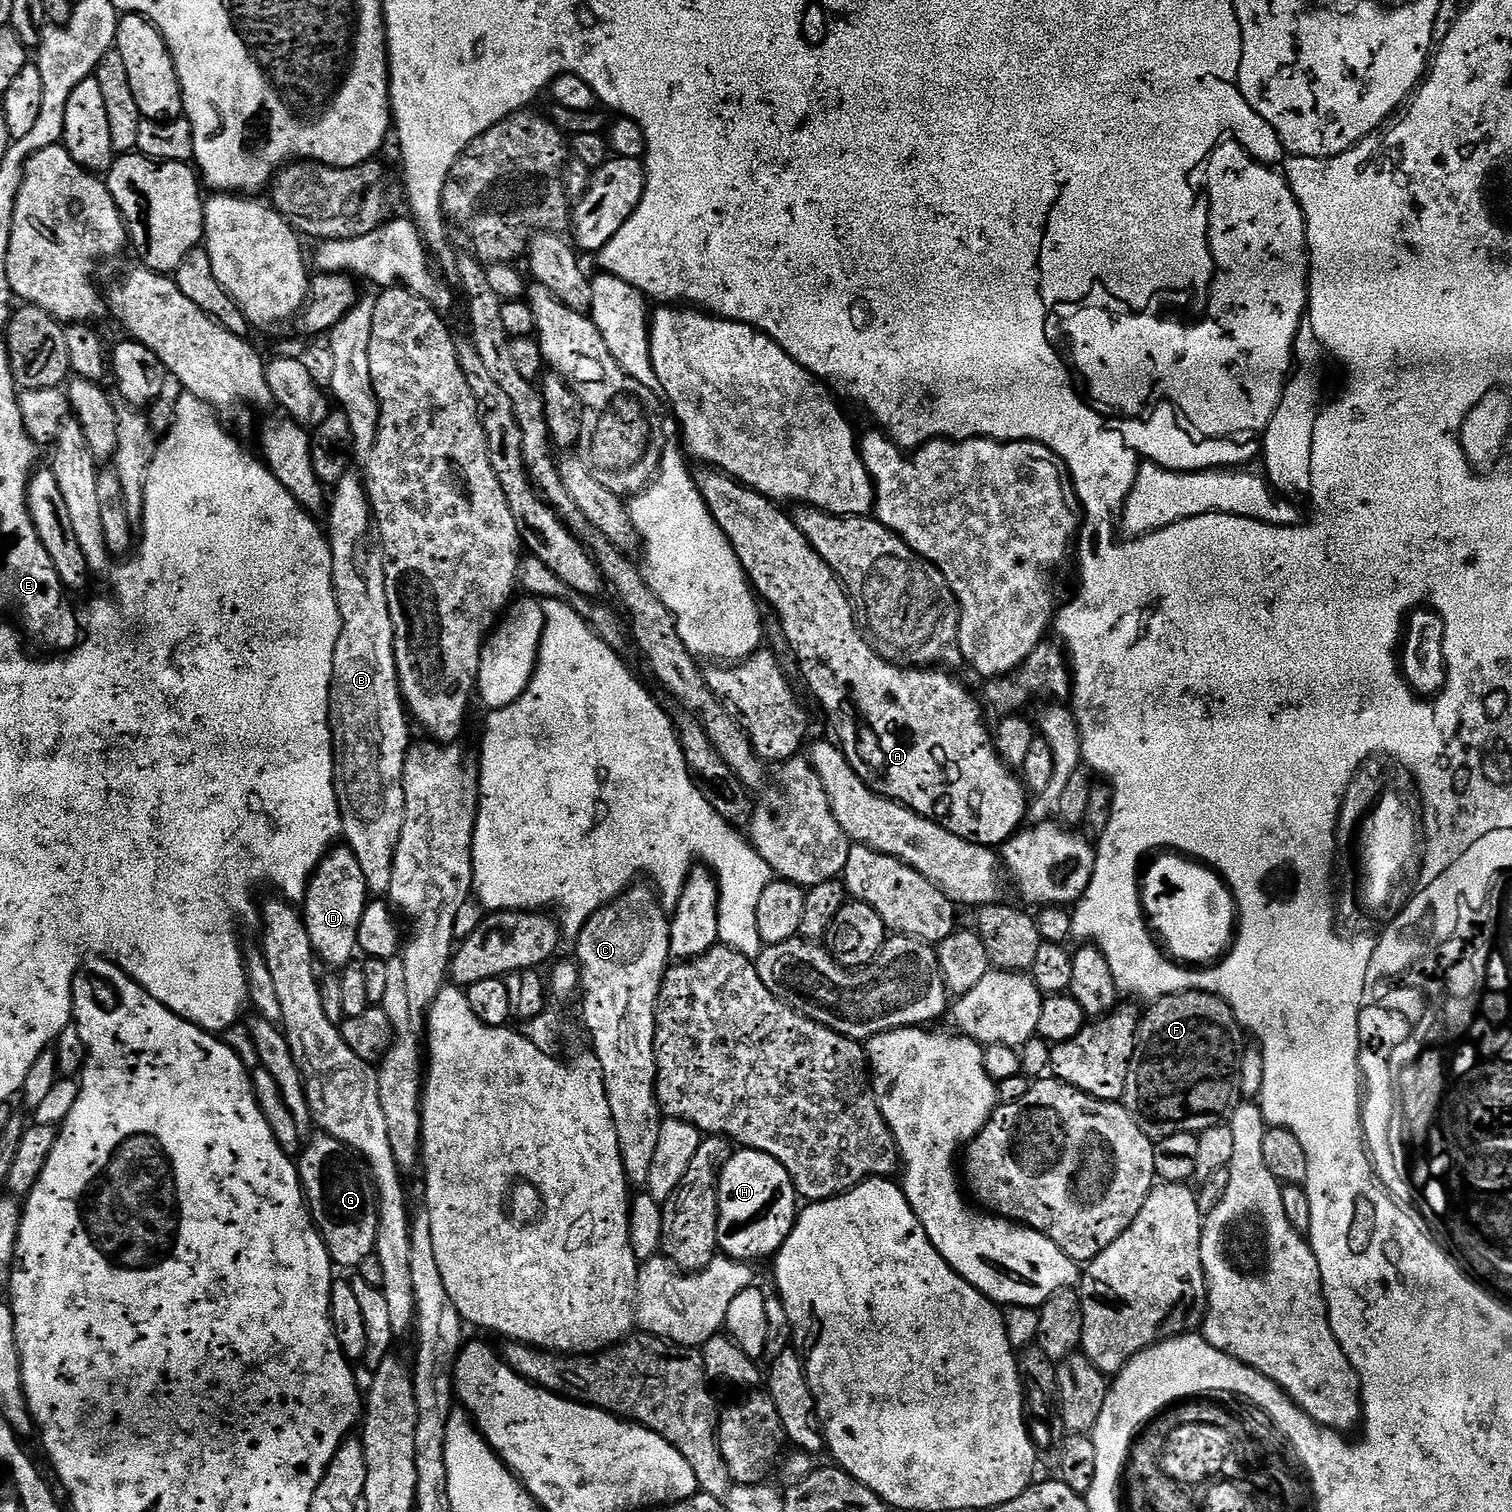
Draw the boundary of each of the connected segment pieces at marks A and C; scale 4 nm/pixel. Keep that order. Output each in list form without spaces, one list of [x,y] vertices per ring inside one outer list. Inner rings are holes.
[[[711,467],[701,469],[695,473],[698,490],[732,543],[732,551],[739,557],[759,599],[768,600],[780,615],[784,636],[800,663],[800,672],[817,702],[828,711],[828,724],[852,769],[871,781],[873,792],[903,804],[927,820],[935,820],[966,842],[995,849],[1021,831],[1030,807],[1030,793],[1023,779],[997,752],[981,701],[972,697],[962,681],[940,672],[944,670],[939,667],[901,666],[881,655],[858,623],[844,583],[796,528],[795,519],[789,513],[787,516],[779,503],[748,485]]]
[[[637,886],[629,887],[627,892],[624,892],[617,900],[613,900],[612,903],[606,905],[605,908],[600,908],[596,913],[594,913],[589,920],[586,922],[586,926],[582,926],[579,936],[575,937],[574,944],[576,944],[576,956],[574,955],[575,963],[580,966],[580,992],[582,997],[584,996],[584,1024],[583,1027],[586,1029],[588,1027],[588,1032],[592,1035],[592,1048],[591,1051],[596,1057],[596,1061],[600,1063],[600,1069],[604,1075],[604,1085],[606,1086],[606,1098],[610,1102],[610,1114],[614,1118],[614,1130],[618,1130],[618,1146],[620,1147],[620,1153],[622,1154],[622,1162],[624,1163],[624,1172],[628,1175],[629,1185],[640,1186],[647,1185],[648,1179],[650,1178],[650,1162],[654,1162],[654,1149],[658,1146],[658,1130],[660,1129],[660,1122],[662,1119],[662,1113],[660,1111],[660,1103],[656,1101],[656,1047],[654,1046],[654,1034],[656,1033],[656,1007],[658,1006],[658,998],[660,997],[660,991],[662,990],[662,982],[664,981],[664,976],[667,974],[670,967],[670,957],[671,957],[671,946],[670,946],[670,936],[671,936],[671,926],[669,924],[670,916],[666,911],[659,895],[657,889],[652,886],[647,886],[648,888],[636,888]]]

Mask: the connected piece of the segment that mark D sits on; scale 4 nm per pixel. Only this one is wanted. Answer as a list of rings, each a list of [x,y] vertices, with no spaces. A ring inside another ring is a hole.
[[[347,846],[333,847],[316,867],[315,876],[308,882],[308,895],[302,901],[304,925],[310,934],[312,951],[329,969],[339,970],[353,963],[355,956],[352,955],[357,955],[360,946],[358,930],[362,914],[369,903],[370,893],[358,858],[354,858]]]

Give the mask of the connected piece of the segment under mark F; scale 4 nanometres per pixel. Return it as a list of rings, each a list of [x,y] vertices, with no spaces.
[[[1175,992],[1173,996],[1164,996],[1162,999],[1155,1001],[1149,1008],[1152,1009],[1141,1015],[1140,1029],[1136,1032],[1136,1049],[1134,1050],[1134,1058],[1130,1062],[1130,1070],[1126,1074],[1126,1086],[1124,1087],[1122,1103],[1133,1116],[1143,1121],[1149,1129],[1157,1128],[1157,1133],[1160,1136],[1169,1136],[1179,1132],[1195,1132],[1197,1134],[1205,1132],[1212,1127],[1217,1118],[1223,1117],[1220,1116],[1223,1112],[1231,1110],[1232,1103],[1238,1100],[1240,1096],[1240,1071],[1242,1070],[1242,1054],[1246,1043],[1245,1033],[1227,1002],[1221,996],[1215,996],[1209,992]]]

